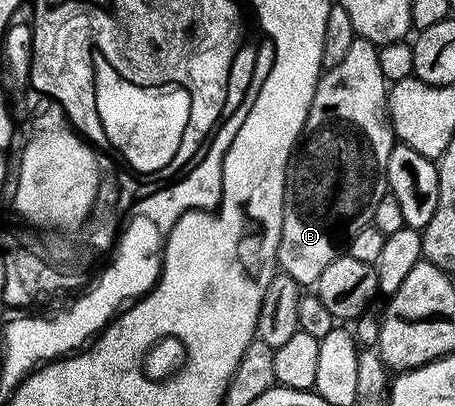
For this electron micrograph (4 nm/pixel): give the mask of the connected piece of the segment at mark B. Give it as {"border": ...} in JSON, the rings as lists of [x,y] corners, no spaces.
{"border":[[[356,37],[349,46],[349,51],[341,58],[341,63],[337,63],[337,67],[326,70],[320,76],[313,95],[313,103],[309,107],[309,115],[305,119],[305,127],[301,131],[299,142],[296,143],[295,150],[291,153],[291,158],[287,164],[287,178],[283,180],[283,218],[281,219],[281,243],[277,247],[277,259],[279,260],[279,269],[288,273],[301,287],[314,286],[315,281],[321,279],[321,271],[325,271],[325,267],[329,267],[329,263],[333,263],[333,259],[344,256],[347,244],[351,242],[353,235],[357,235],[357,231],[361,231],[361,227],[374,222],[377,203],[381,203],[381,199],[388,196],[389,155],[397,144],[395,133],[391,129],[391,116],[387,110],[388,88],[387,76],[381,71],[379,46],[374,45],[372,41],[366,41],[364,37]]]}

